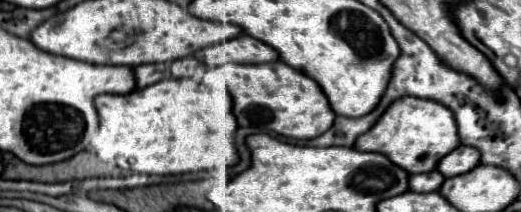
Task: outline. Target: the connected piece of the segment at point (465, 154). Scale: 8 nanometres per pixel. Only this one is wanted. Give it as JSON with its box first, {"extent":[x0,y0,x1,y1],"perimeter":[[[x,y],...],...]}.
{"extent":[437,144,479,178],"perimeter":[[[461,144],[453,152],[449,152],[445,158],[441,158],[437,170],[445,178],[451,178],[451,176],[459,176],[473,170],[477,164],[479,164],[479,152],[471,146]]]}

